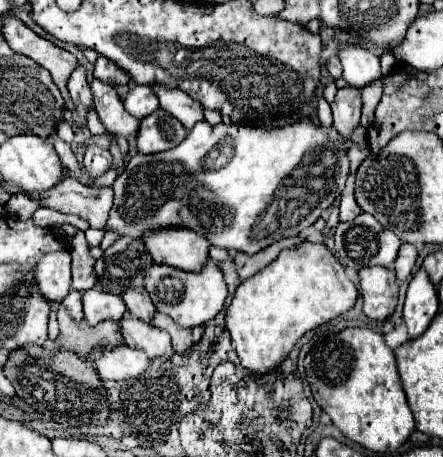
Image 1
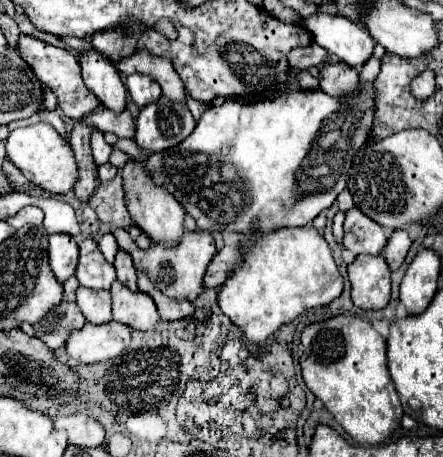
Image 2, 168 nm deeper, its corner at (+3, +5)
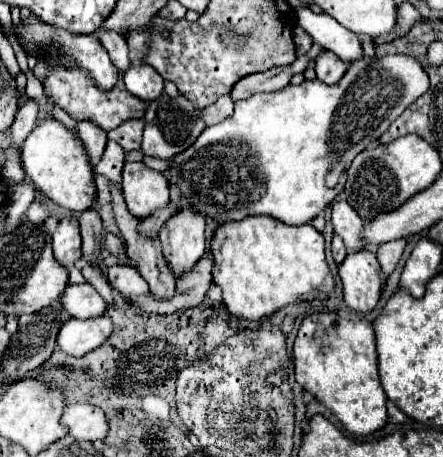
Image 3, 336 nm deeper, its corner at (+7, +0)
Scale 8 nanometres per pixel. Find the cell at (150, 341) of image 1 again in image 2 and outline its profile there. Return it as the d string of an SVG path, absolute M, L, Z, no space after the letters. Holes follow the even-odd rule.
M113 282L111 286L113 296L113 318L133 330L149 332L159 322L159 312L155 308L155 302L143 294L143 292L129 292L119 282Z

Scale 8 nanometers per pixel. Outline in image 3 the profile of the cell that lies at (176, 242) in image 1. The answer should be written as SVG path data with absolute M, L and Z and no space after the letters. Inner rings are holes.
M125 163L121 187L129 211L139 219L169 203L169 183L165 175L149 169L145 163Z

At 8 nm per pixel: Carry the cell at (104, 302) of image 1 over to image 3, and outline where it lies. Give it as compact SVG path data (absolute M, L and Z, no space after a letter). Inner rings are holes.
M89 283L67 285L59 301L71 317L99 317L107 309L101 295Z

